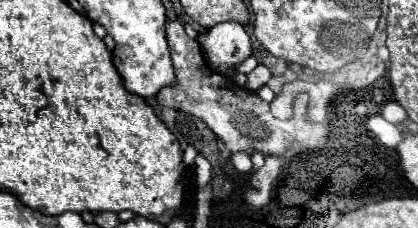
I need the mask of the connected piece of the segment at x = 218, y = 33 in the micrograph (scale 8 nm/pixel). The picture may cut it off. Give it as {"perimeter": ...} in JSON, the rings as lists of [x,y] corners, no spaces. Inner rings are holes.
{"perimeter":[[[221,22],[199,38],[203,58],[217,74],[233,76],[233,68],[251,56],[251,36],[239,22]]]}

